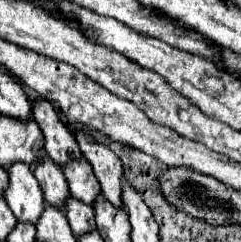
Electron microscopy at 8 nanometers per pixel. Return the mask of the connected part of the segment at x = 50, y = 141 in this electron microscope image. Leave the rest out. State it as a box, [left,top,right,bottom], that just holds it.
[33,99,81,167]

